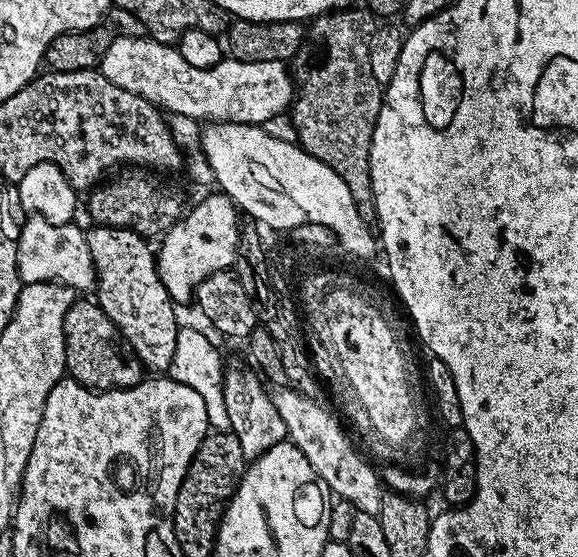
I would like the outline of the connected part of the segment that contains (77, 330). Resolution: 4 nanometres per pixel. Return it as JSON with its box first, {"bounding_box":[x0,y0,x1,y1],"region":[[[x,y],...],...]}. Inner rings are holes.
{"bounding_box":[64,298,144,392],"region":[[[90,298],[75,299],[64,316],[64,346],[69,379],[95,392],[119,392],[121,388],[135,388],[144,379],[140,358],[118,333],[117,326],[110,321],[108,314],[104,314],[93,299],[86,299]]]}

